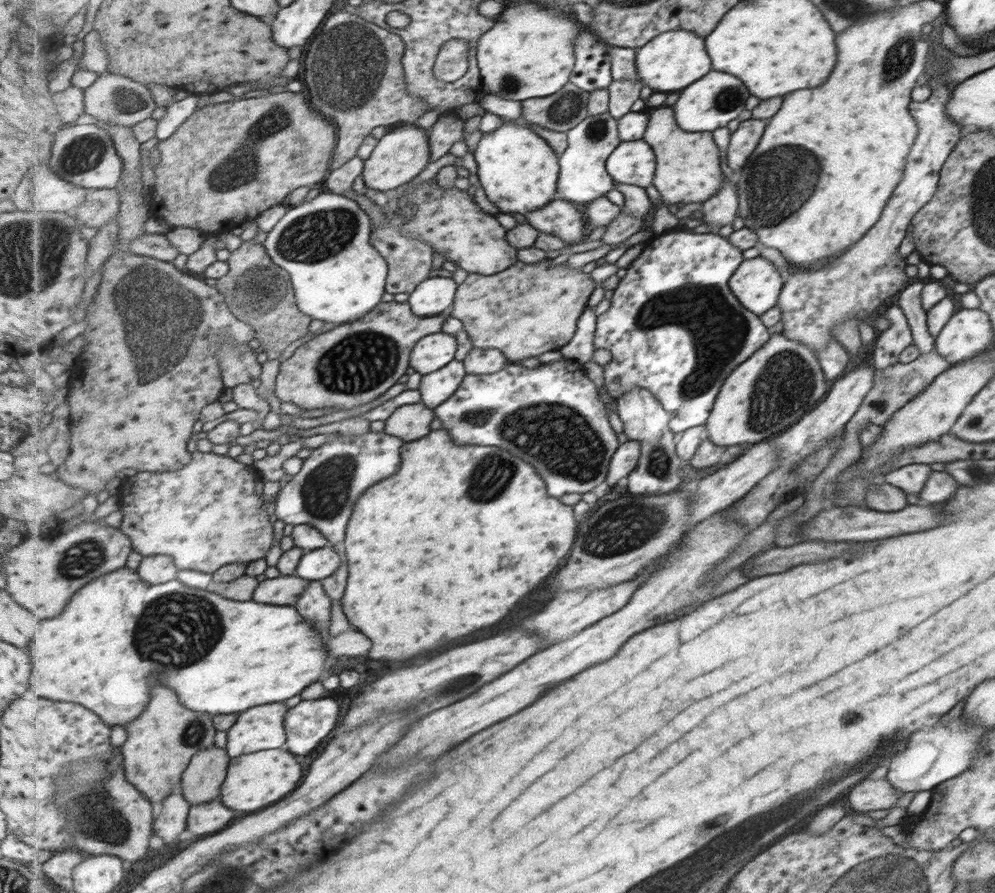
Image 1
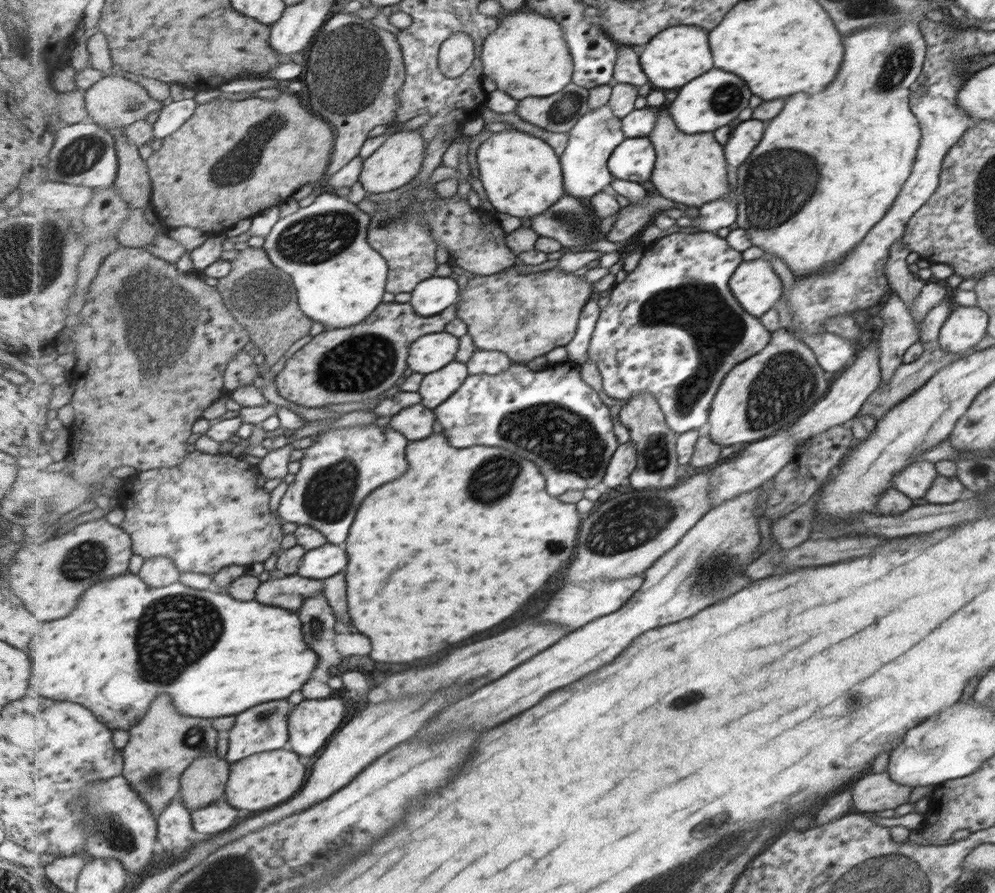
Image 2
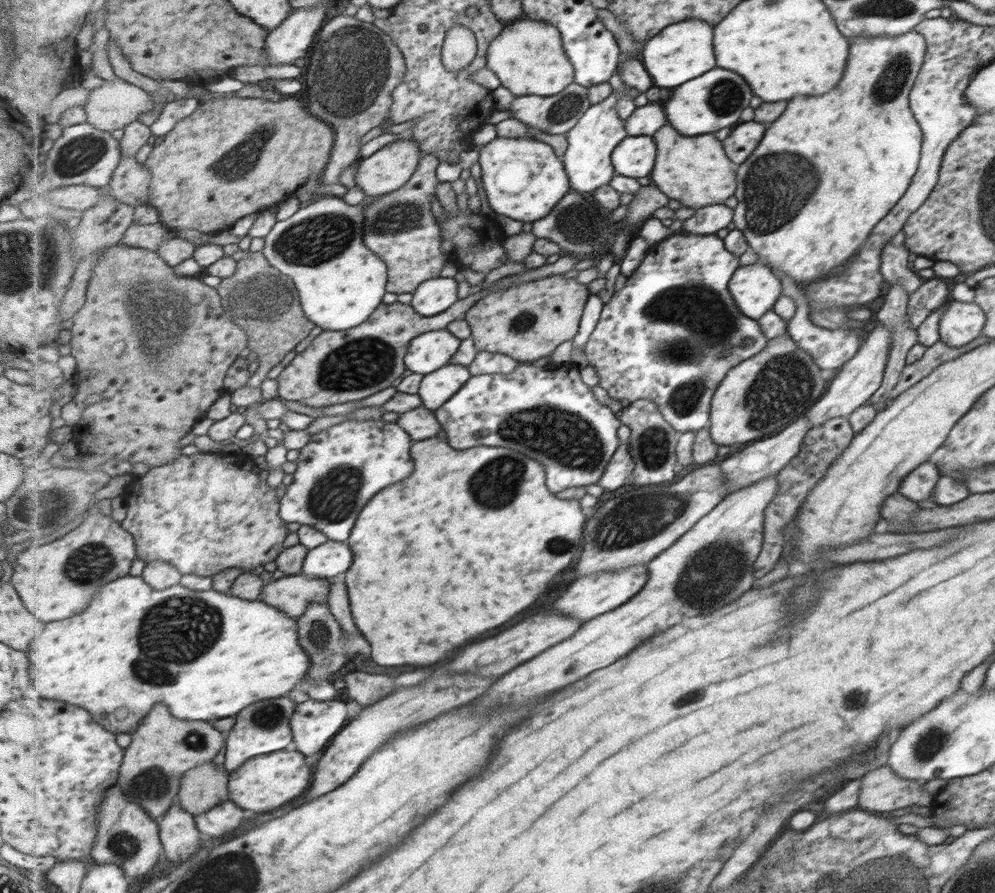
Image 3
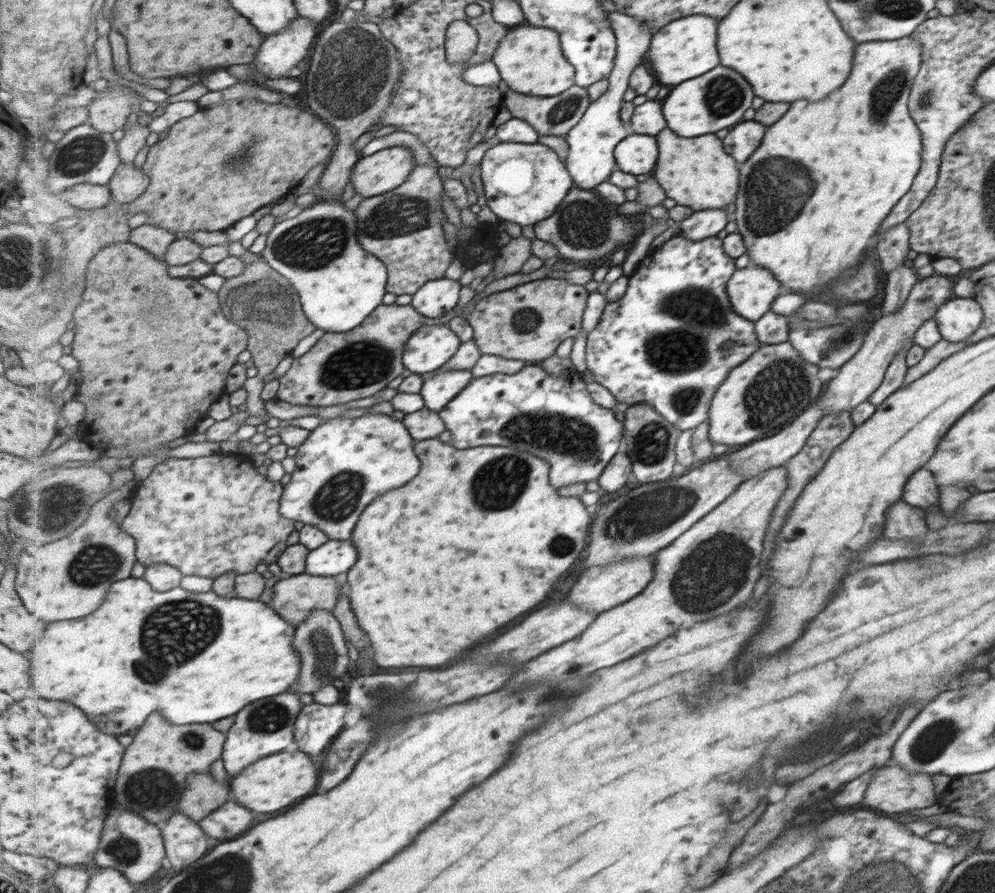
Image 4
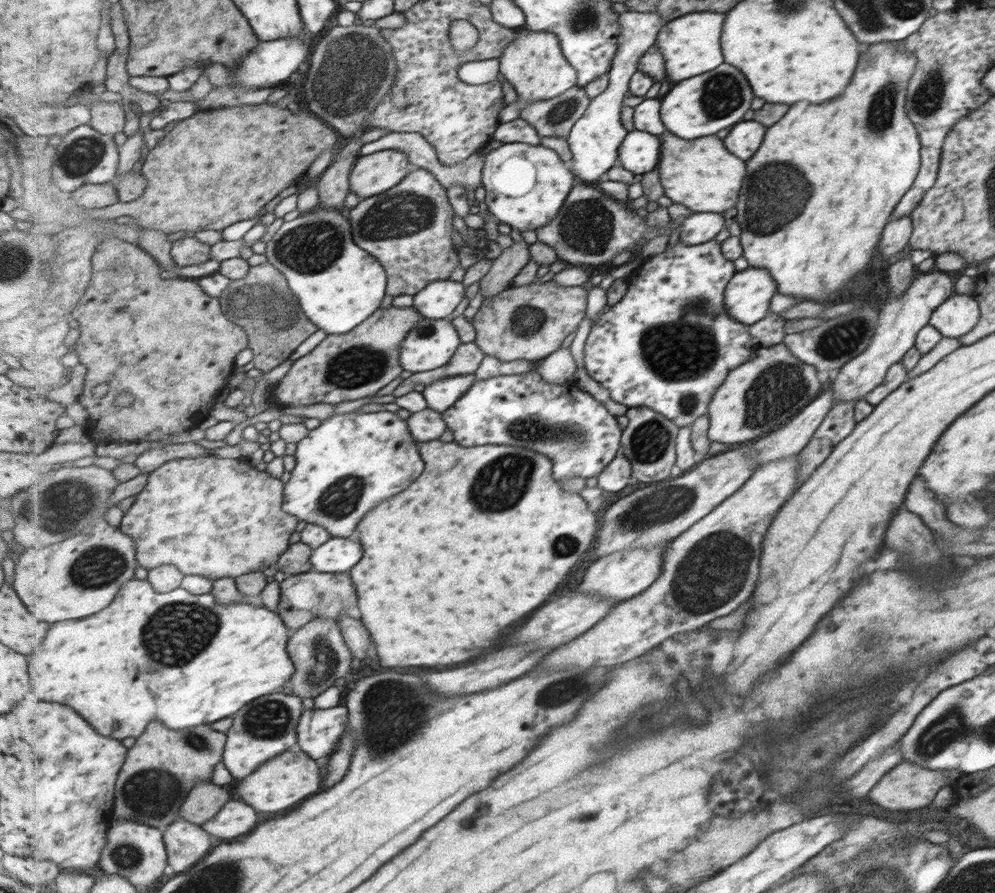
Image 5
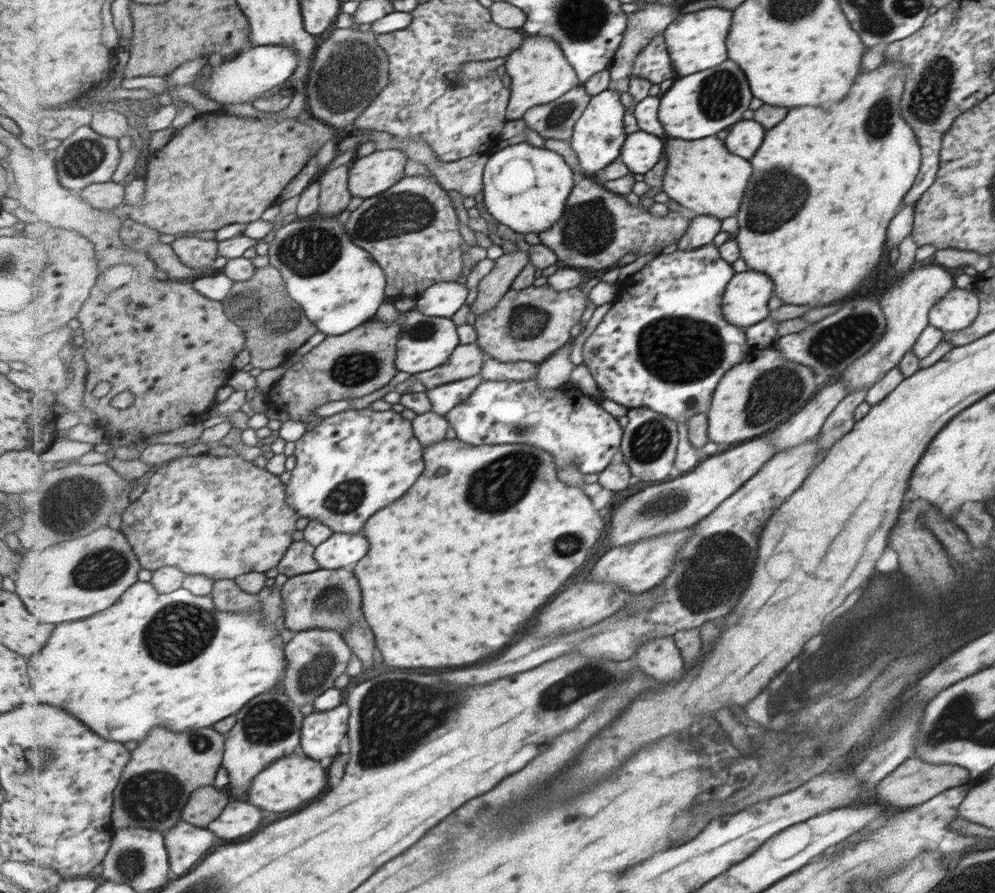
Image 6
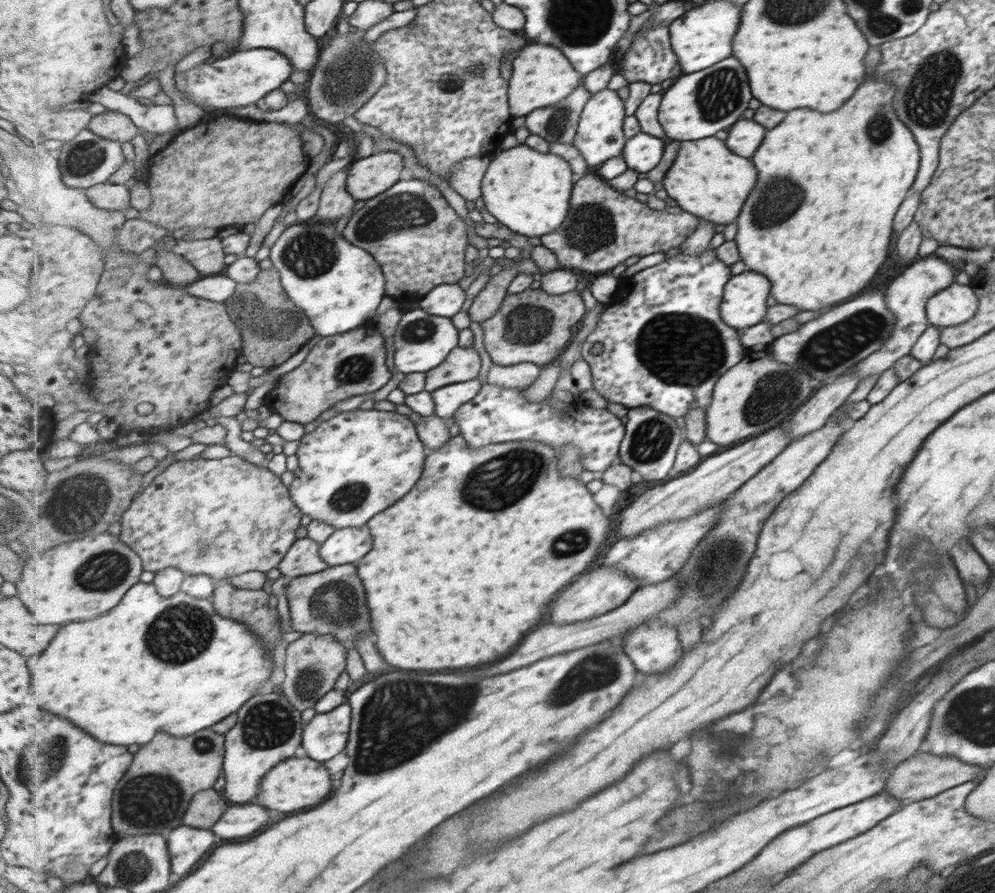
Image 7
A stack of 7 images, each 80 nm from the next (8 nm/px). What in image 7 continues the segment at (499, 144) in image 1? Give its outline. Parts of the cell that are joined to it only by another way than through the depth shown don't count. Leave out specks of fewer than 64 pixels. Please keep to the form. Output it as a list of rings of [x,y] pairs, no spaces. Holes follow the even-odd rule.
[[[525,143],[505,149],[489,163],[482,182],[482,200],[488,212],[511,231],[541,238],[556,231],[570,214],[574,192],[572,166],[558,154],[539,152]]]

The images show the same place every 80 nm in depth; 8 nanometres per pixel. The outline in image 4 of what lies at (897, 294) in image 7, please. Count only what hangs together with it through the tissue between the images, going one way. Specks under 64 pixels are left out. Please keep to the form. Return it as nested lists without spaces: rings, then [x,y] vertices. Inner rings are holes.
[[[933,274],[929,277],[919,278],[910,288],[910,293],[903,301],[901,309],[875,320],[871,325],[872,329],[867,331],[867,336],[863,339],[860,349],[840,366],[835,378],[827,380],[826,392],[818,402],[822,414],[842,412],[842,410],[850,411],[861,402],[867,401],[881,384],[895,353],[898,353],[899,349],[903,349],[911,341],[923,322],[933,318],[938,307],[949,300],[949,296],[951,296],[951,282],[947,280],[947,277]]]

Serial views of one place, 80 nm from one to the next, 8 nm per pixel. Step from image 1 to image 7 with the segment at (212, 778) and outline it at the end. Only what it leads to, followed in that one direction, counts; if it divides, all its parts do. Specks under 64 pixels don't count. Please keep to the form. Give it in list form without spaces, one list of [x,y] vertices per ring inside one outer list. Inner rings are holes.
[[[209,789],[195,794],[191,802],[191,810],[187,810],[185,824],[187,826],[203,826],[205,830],[213,828],[213,825],[225,814],[227,800],[217,792]]]

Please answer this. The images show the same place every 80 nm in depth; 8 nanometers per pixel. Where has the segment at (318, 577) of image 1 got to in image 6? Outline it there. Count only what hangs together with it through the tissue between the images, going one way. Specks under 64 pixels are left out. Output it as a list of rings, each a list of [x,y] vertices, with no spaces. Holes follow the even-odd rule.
[[[337,532],[316,547],[315,560],[321,569],[335,570],[339,568],[352,568],[365,554],[369,552],[369,540],[366,535],[359,533]]]

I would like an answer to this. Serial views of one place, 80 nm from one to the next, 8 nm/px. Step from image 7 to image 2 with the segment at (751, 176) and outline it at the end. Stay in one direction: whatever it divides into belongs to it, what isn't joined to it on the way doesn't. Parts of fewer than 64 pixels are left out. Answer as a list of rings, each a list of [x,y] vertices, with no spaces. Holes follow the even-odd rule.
[[[660,111],[655,128],[649,133],[651,142],[654,143],[659,160],[655,165],[655,176],[652,184],[657,186],[665,198],[681,202],[687,206],[699,207],[703,202],[715,200],[729,192],[723,148],[713,140],[713,134],[685,134],[681,132],[669,112]]]

